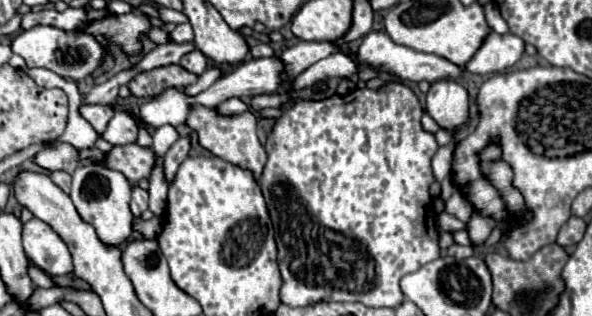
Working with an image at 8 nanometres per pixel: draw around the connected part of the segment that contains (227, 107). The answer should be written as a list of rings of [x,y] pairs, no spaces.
[[[235,98],[235,100],[225,100],[223,104],[219,104],[217,110],[219,110],[221,114],[229,114],[229,116],[233,116],[233,114],[241,114],[241,112],[245,112],[245,110],[247,110],[247,104],[241,102],[239,98]]]

